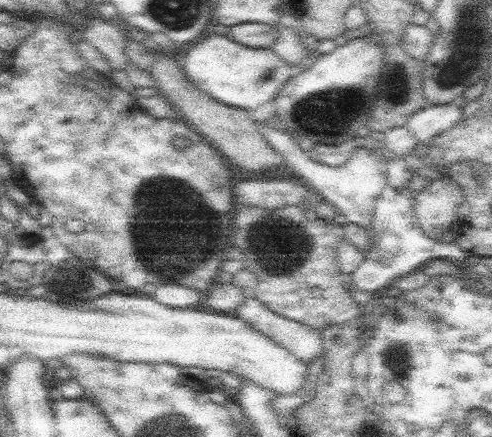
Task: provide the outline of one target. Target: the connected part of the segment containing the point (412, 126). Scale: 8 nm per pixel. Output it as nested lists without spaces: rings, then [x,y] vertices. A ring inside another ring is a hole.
[[[451,101],[443,105],[427,105],[409,117],[407,127],[417,137],[419,144],[428,144],[429,141],[435,139],[440,133],[448,132],[462,119],[462,102]]]

